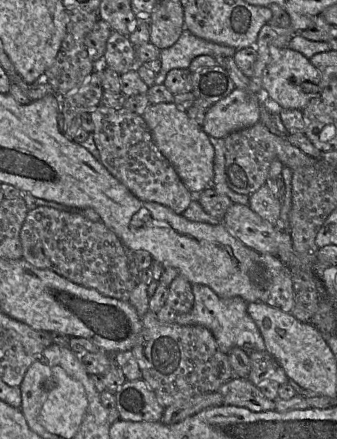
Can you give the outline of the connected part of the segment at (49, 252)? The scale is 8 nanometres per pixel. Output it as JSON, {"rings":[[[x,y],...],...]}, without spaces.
{"rings":[[[48,206],[30,209],[20,230],[22,258],[33,266],[49,269],[104,296],[128,301],[137,285],[129,266],[129,253],[121,240],[102,221],[93,222],[77,213]]]}

